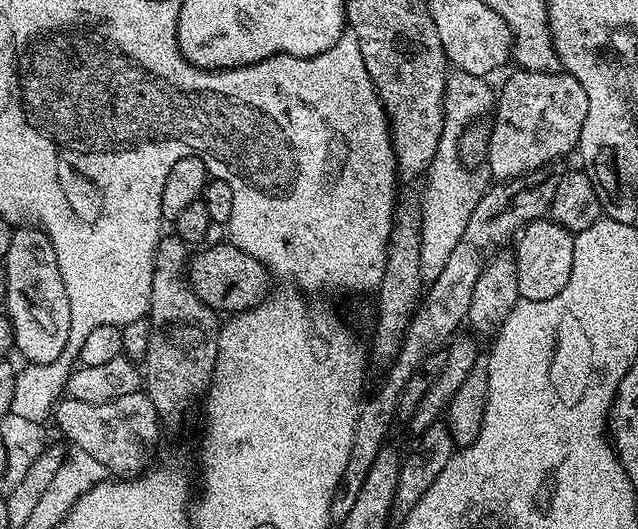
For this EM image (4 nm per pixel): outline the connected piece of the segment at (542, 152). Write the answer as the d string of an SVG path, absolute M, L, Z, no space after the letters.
M520 68L514 69L514 71L514 74L511 75L510 78L502 84L501 90L499 86L499 93L495 98L495 115L497 114L497 119L494 120L493 126L491 125L491 129L489 130L489 141L487 143L487 163L489 162L489 170L494 174L495 177L497 177L494 178L497 180L516 180L526 174L532 174L535 170L540 170L542 168L548 167L548 162L553 162L556 160L556 158L561 158L564 156L564 154L571 153L572 150L574 153L574 151L578 149L579 143L581 141L581 133L583 132L583 120L587 120L587 92L583 92L583 84L579 84L579 80L575 80L572 76L564 72L535 72L534 70L522 70Z

